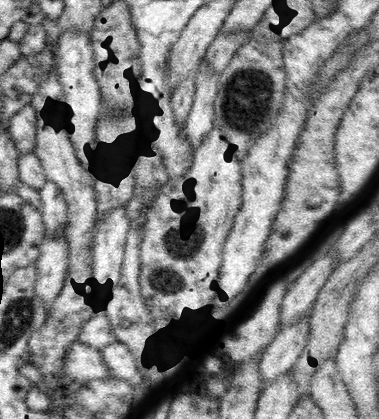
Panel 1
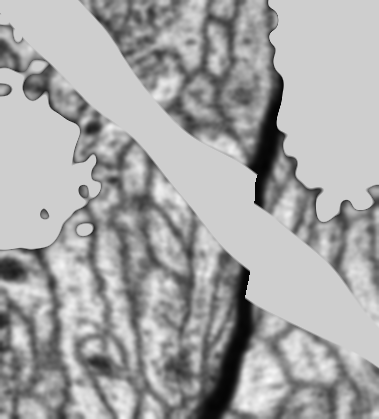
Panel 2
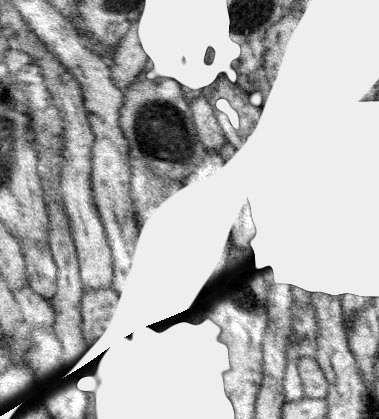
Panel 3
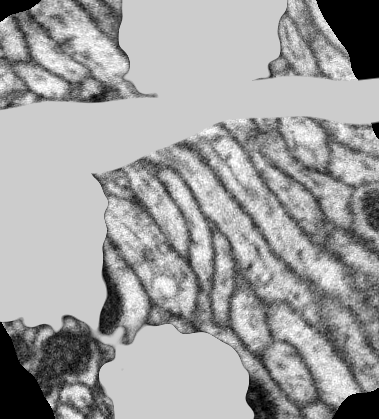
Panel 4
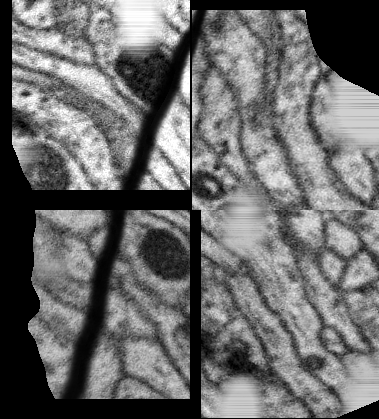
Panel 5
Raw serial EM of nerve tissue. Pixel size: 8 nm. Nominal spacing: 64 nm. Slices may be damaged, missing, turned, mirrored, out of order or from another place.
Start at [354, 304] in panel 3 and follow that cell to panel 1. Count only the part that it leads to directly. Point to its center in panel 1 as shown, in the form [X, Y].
[55, 212]

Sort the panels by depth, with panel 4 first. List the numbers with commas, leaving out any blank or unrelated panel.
4, 2, 3, 5, 1

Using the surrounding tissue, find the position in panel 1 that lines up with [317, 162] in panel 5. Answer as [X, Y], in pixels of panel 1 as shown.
[77, 258]

